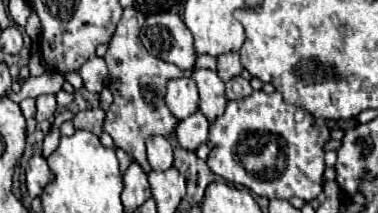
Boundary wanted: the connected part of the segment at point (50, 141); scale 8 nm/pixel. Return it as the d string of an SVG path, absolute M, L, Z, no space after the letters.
M52 127L50 133L44 137L44 151L42 151L42 155L50 157L50 153L58 147L58 141L60 141L60 129Z

